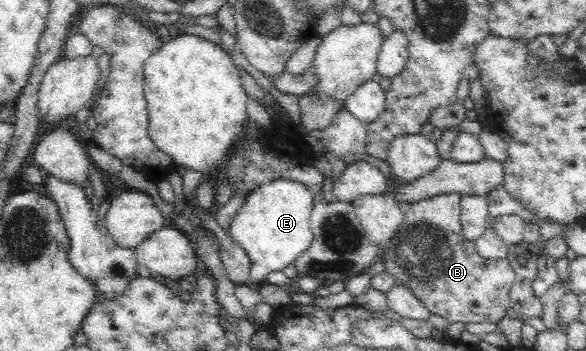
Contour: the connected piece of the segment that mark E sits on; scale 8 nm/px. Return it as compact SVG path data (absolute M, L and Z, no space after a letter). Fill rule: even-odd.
M285 178L272 179L246 195L245 203L228 225L228 232L250 260L249 286L257 288L269 273L283 271L309 249L313 241L310 227L310 215L315 204L313 197L313 192L305 184Z

